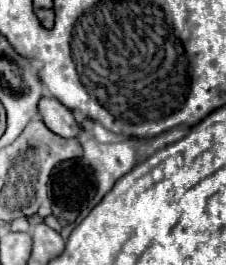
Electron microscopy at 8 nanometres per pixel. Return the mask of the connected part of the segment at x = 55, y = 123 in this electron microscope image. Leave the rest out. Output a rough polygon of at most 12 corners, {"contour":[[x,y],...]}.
{"contour":[[43,96],[37,104],[43,124],[61,138],[81,132],[71,110]]}

